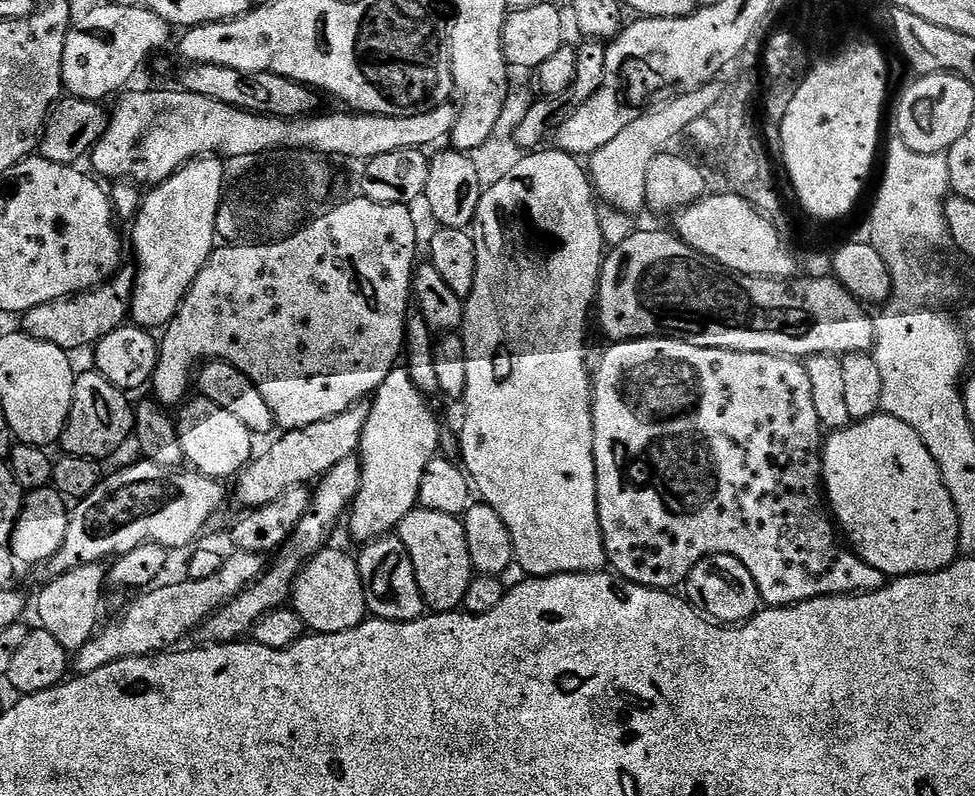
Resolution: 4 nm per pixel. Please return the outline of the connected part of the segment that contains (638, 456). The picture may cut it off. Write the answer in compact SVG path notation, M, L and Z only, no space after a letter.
M663 338L621 340L609 343L607 346L609 348L605 350L604 357L600 360L600 370L597 373L595 371L594 374L592 413L594 414L594 462L596 463L596 489L598 490L598 518L602 526L608 563L614 569L615 575L647 588L676 590L679 584L681 587L687 581L690 570L694 570L694 566L698 562L702 562L702 558L707 556L733 556L738 558L738 562L742 562L742 566L746 566L746 570L750 570L750 578L754 578L754 582L758 586L760 599L769 608L788 608L792 604L801 604L819 596L851 596L861 592L876 592L879 588L884 587L886 578L883 574L878 570L874 570L874 566L862 562L862 558L856 555L851 547L842 543L841 537L838 535L837 525L834 523L834 517L826 503L826 497L822 491L822 477L824 475L822 429L818 414L814 411L814 397L810 390L810 374L807 367L799 359L790 356L775 356L774 354L758 354L757 352L735 352L734 350L722 350L721 348L699 348L698 346L690 346L681 340L665 340Z

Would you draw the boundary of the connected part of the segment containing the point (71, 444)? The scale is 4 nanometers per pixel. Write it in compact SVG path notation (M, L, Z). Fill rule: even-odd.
M95 370L89 372L80 372L76 378L74 386L74 394L72 395L72 405L70 406L70 414L68 415L68 425L64 427L64 435L60 437L59 447L64 447L63 451L69 456L86 456L90 460L103 461L104 456L108 456L111 452L116 452L124 443L129 443L130 437L134 432L134 408L130 403L129 397L116 388L110 381L101 376Z

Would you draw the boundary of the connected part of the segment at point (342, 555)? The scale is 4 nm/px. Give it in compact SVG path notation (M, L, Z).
M335 546L312 557L296 578L290 604L313 633L325 636L357 628L369 615L357 557Z

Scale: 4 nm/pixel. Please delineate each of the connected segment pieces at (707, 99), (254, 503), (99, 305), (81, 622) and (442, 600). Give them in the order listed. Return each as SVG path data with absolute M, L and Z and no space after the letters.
M713 82L694 90L690 94L676 96L669 104L661 108L653 108L650 112L643 112L626 130L618 133L618 138L606 142L602 150L598 150L587 161L586 168L590 173L592 187L598 193L599 199L609 208L629 214L645 211L646 173L650 170L650 162L658 158L661 152L669 147L668 144L675 136L683 137L692 122L707 117L720 100L719 83Z
M361 402L355 408L346 410L341 416L335 416L326 422L314 422L314 426L284 432L281 440L269 452L264 452L261 456L259 453L249 460L243 472L235 477L237 502L244 507L244 510L272 504L274 498L282 498L286 490L311 485L330 470L334 470L338 462L357 455L363 431L366 430L369 409L367 403Z
M121 267L107 284L91 291L67 296L65 300L46 302L46 306L34 306L34 310L23 313L22 331L38 342L50 342L64 352L75 353L75 348L91 349L106 334L125 327L132 306L132 292L136 289L136 268Z
M100 561L98 563L86 563L74 570L67 571L66 574L55 576L49 579L50 582L41 590L36 600L39 625L58 639L58 642L62 643L63 648L70 654L78 652L97 631L102 602L102 586L104 587L107 583L108 569L109 567Z
M417 507L400 523L398 535L406 550L410 550L410 562L414 562L414 574L425 605L433 613L457 611L464 603L474 575L463 519Z

